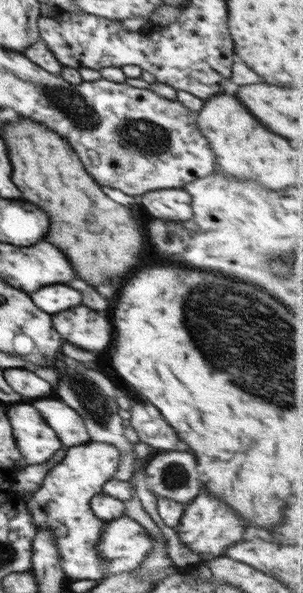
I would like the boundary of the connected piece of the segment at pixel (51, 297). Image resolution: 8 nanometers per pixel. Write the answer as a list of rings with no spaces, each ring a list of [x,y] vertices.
[[[63,284],[41,288],[39,292],[33,292],[31,298],[37,304],[37,308],[41,308],[47,314],[57,314],[81,304],[81,294],[75,288]]]

